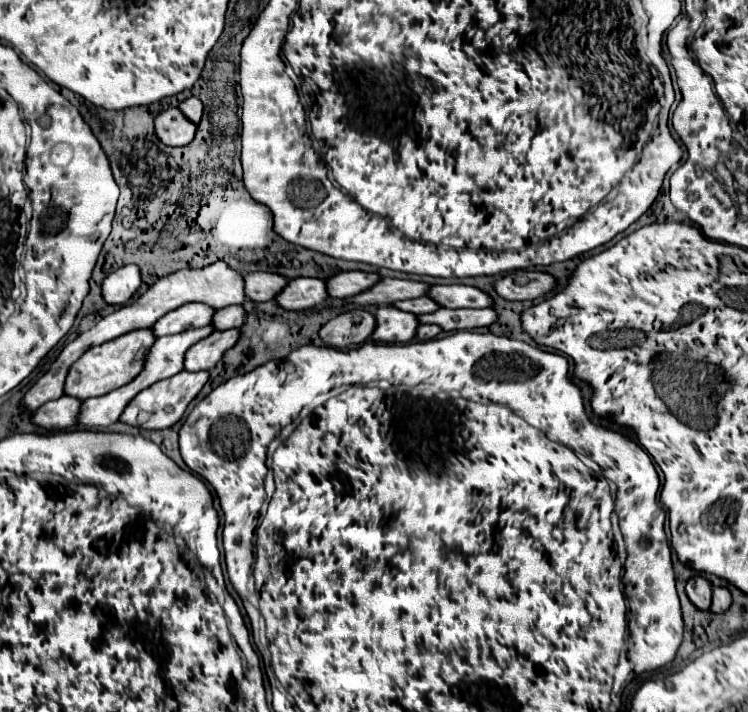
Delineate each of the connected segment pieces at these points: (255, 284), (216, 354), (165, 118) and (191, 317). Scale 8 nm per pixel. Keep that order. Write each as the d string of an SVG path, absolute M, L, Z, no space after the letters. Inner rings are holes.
M252 272L246 274L246 296L256 302L274 300L282 288L288 286L288 278L272 272Z
M238 328L230 330L214 330L210 336L206 336L202 342L194 344L190 352L186 352L184 368L186 370L212 370L216 362L230 350L240 338Z
M168 108L156 116L156 134L170 146L186 146L194 140L198 124L188 120L178 108Z
M190 302L184 304L180 308L176 308L174 312L168 312L166 316L162 316L162 320L158 320L158 324L154 324L154 334L166 336L166 334L178 334L190 328L200 328L212 322L214 316L214 308L202 302Z

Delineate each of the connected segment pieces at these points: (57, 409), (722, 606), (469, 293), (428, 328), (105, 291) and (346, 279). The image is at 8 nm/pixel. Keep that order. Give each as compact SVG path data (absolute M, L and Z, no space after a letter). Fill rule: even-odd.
M62 396L58 400L40 406L34 412L32 422L46 430L68 430L78 424L80 408L82 408L82 400L74 396Z
M716 586L716 588L714 588L714 596L712 596L712 606L710 606L710 610L718 614L718 612L728 610L730 604L732 604L732 592L730 592L726 586Z
M464 284L432 286L428 296L444 308L494 308L494 298L488 292Z
M424 324L424 326L420 326L420 328L418 328L416 338L418 338L418 340L430 340L430 338L436 338L440 332L442 332L442 328L440 328L440 326Z
M126 264L110 272L102 282L102 296L108 304L126 304L142 284L142 272L136 264Z
M340 272L332 276L330 282L330 298L354 298L360 292L366 292L380 280L378 274L372 272Z

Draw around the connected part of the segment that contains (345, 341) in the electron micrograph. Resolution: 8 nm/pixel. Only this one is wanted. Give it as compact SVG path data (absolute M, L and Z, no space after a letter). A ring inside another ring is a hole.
M354 308L326 322L324 328L320 330L320 338L324 340L326 346L348 348L366 342L374 334L374 330L376 330L374 314L368 312L366 308Z

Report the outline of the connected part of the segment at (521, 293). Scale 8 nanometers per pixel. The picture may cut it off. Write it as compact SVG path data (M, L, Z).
M516 270L500 278L494 286L506 300L536 300L556 288L556 278L544 270Z

